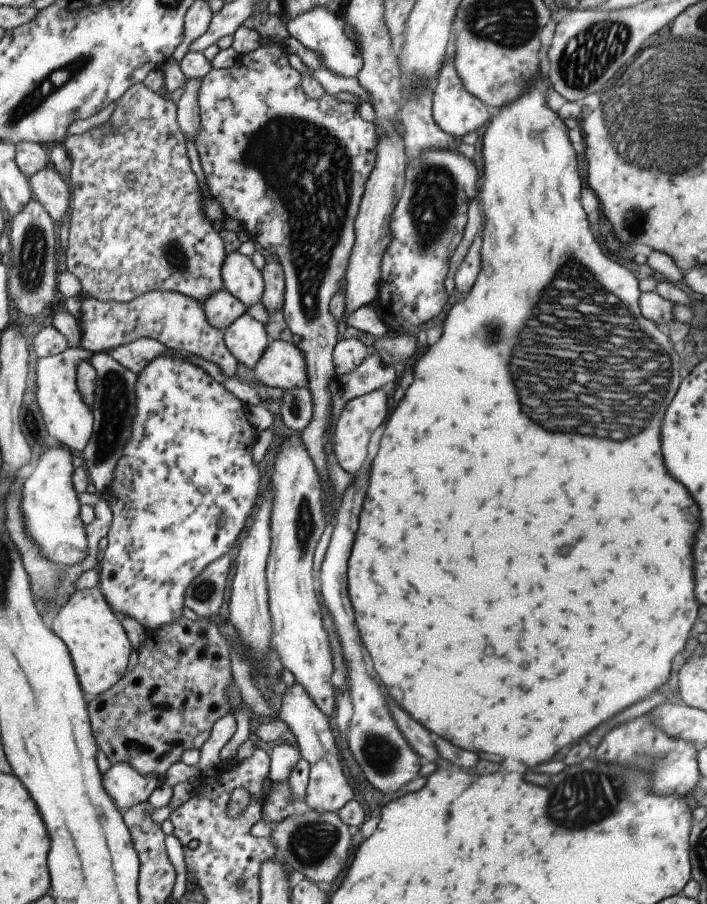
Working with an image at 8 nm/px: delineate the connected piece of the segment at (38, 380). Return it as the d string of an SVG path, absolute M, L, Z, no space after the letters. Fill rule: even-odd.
M69 348L55 356L37 357L35 362L35 404L39 408L46 433L53 443L74 454L81 454L91 438L93 428L92 410L79 398L75 370L77 364L88 362L91 355L82 348Z

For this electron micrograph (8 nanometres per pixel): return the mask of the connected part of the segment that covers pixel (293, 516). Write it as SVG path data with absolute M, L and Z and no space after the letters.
M300 434L287 436L275 454L271 484L271 510L269 510L269 552L265 567L267 602L271 616L269 648L279 656L281 666L293 675L307 692L323 716L331 716L335 706L336 689L329 680L333 660L329 654L327 632L321 622L321 610L315 596L315 572L311 570L313 550L328 519L321 508L321 486L315 466L301 442Z

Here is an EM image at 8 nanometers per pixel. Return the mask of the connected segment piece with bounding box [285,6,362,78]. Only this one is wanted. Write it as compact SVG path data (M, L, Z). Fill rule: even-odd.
M315 6L309 12L303 12L295 18L291 18L285 28L288 35L295 38L296 46L302 45L318 55L321 68L328 69L333 75L350 78L356 76L361 70L362 60L359 47L343 34L343 25L342 17L335 16L331 10L327 10L323 6Z

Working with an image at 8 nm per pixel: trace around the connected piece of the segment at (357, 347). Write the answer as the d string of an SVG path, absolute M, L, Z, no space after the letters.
M339 337L332 352L332 364L334 373L339 376L347 376L357 368L367 356L365 344L355 337Z

